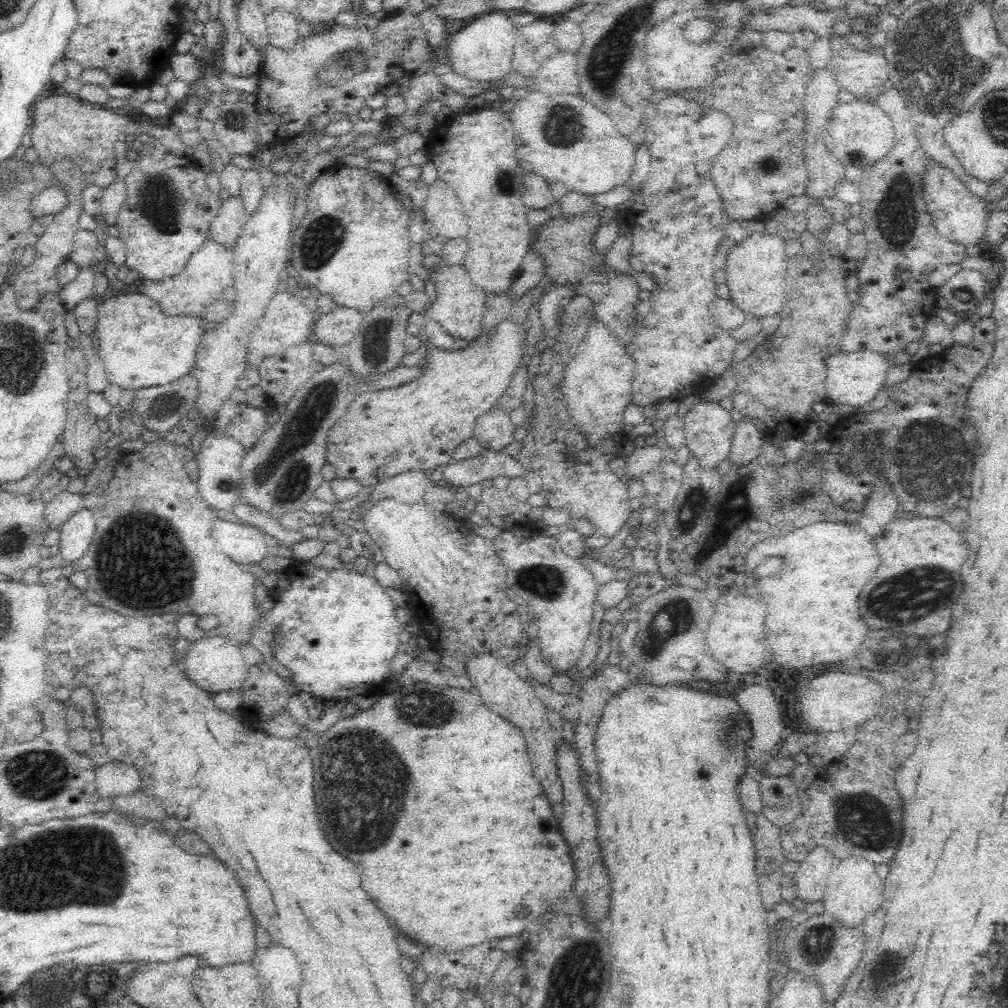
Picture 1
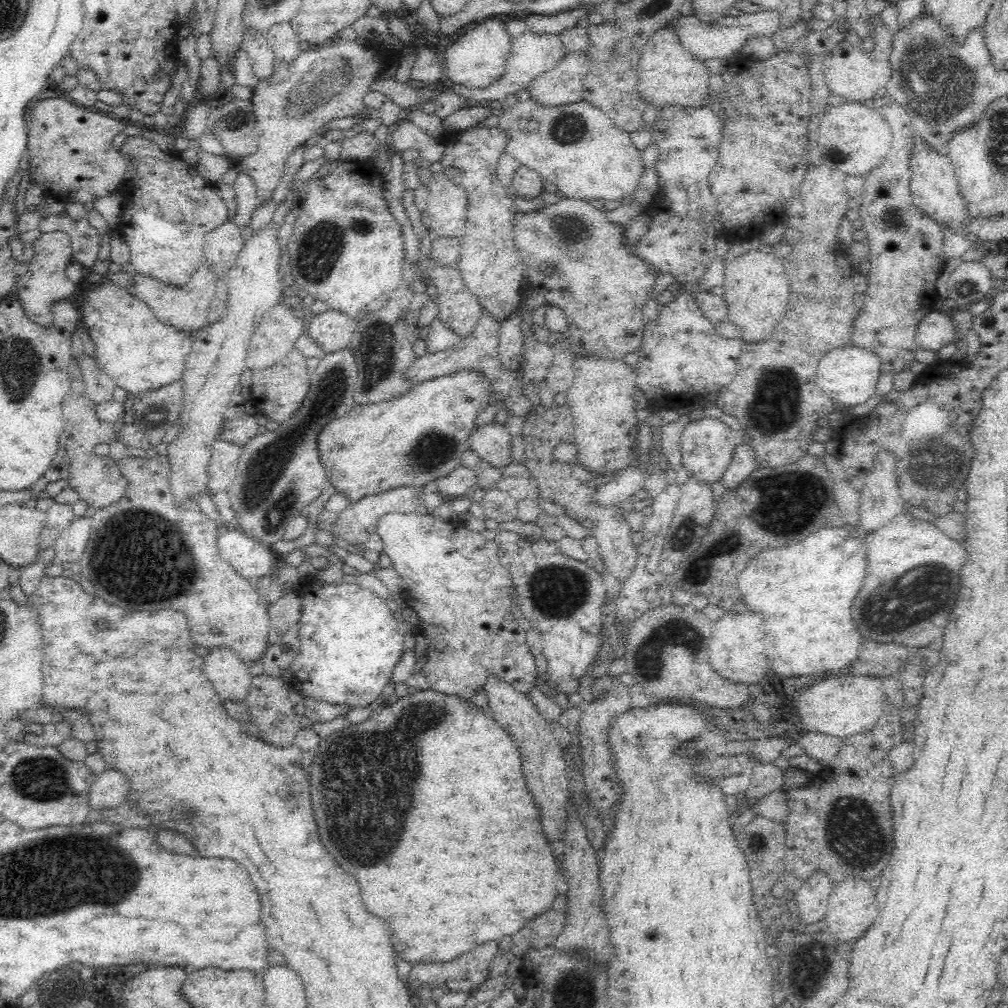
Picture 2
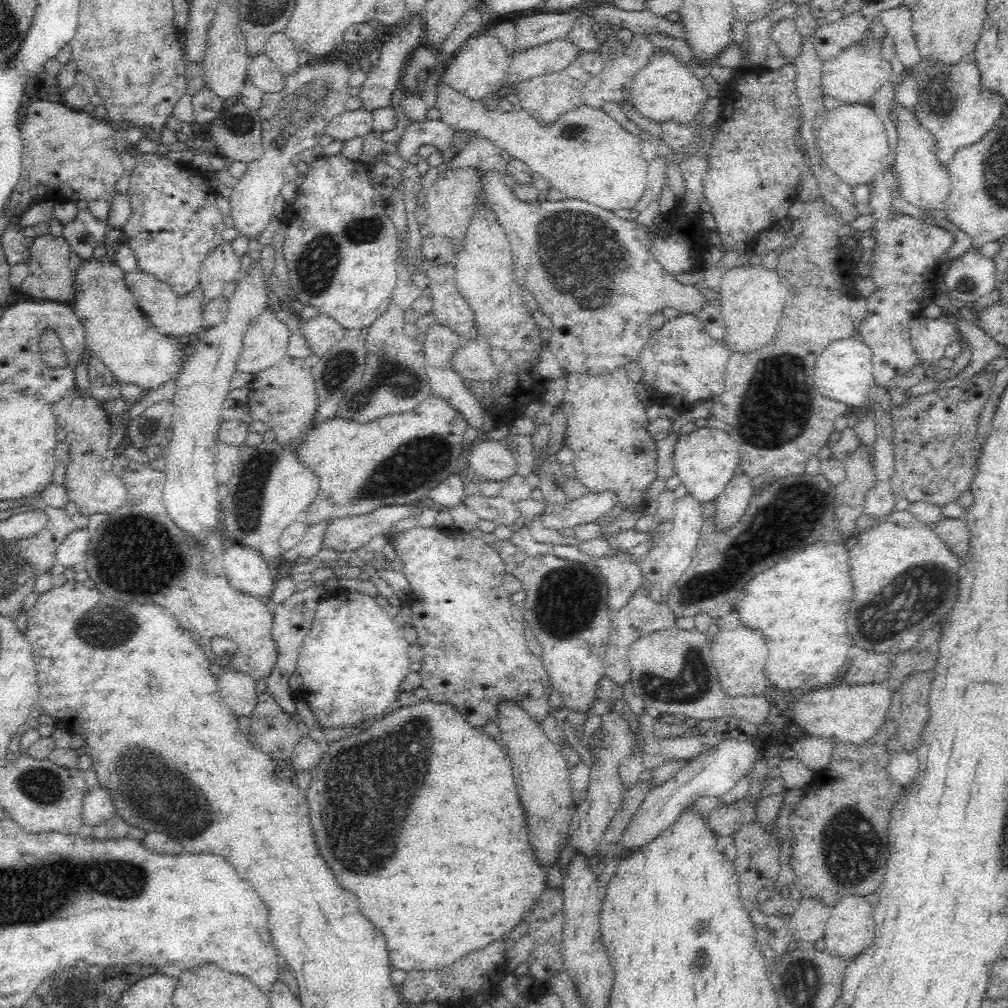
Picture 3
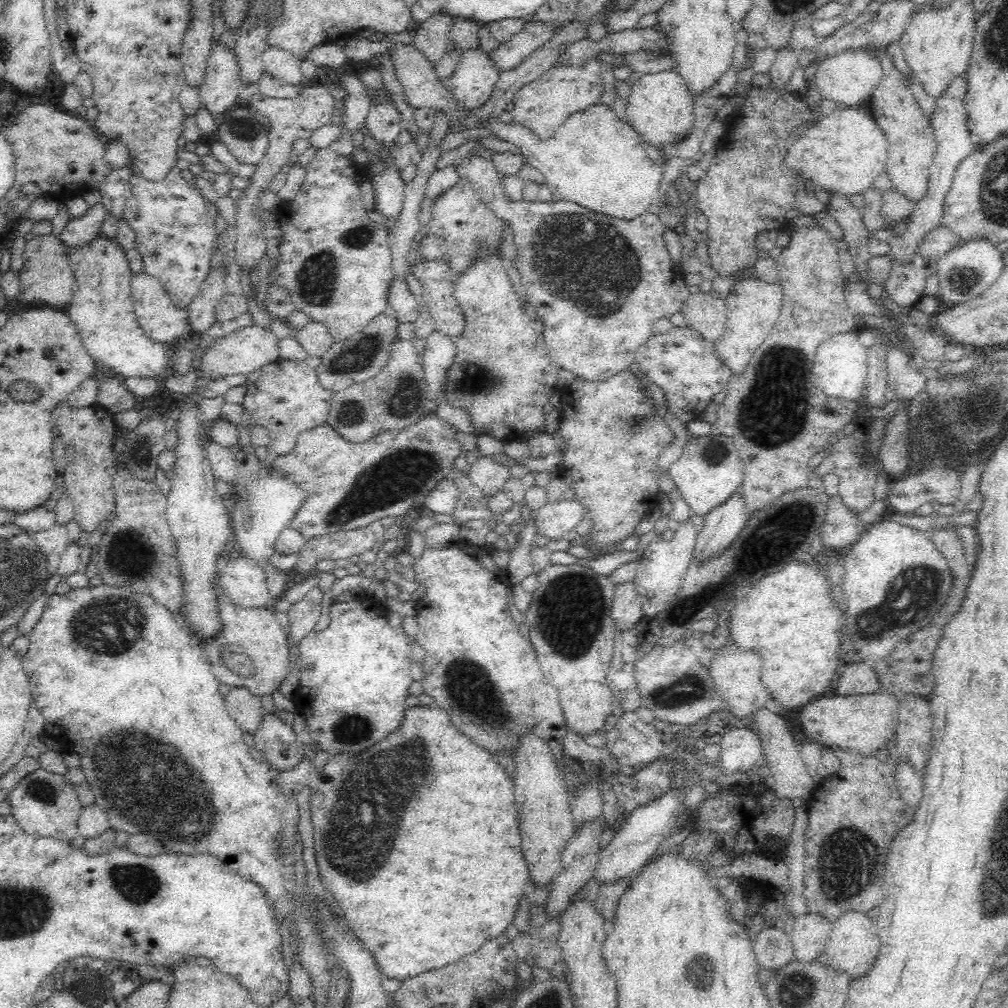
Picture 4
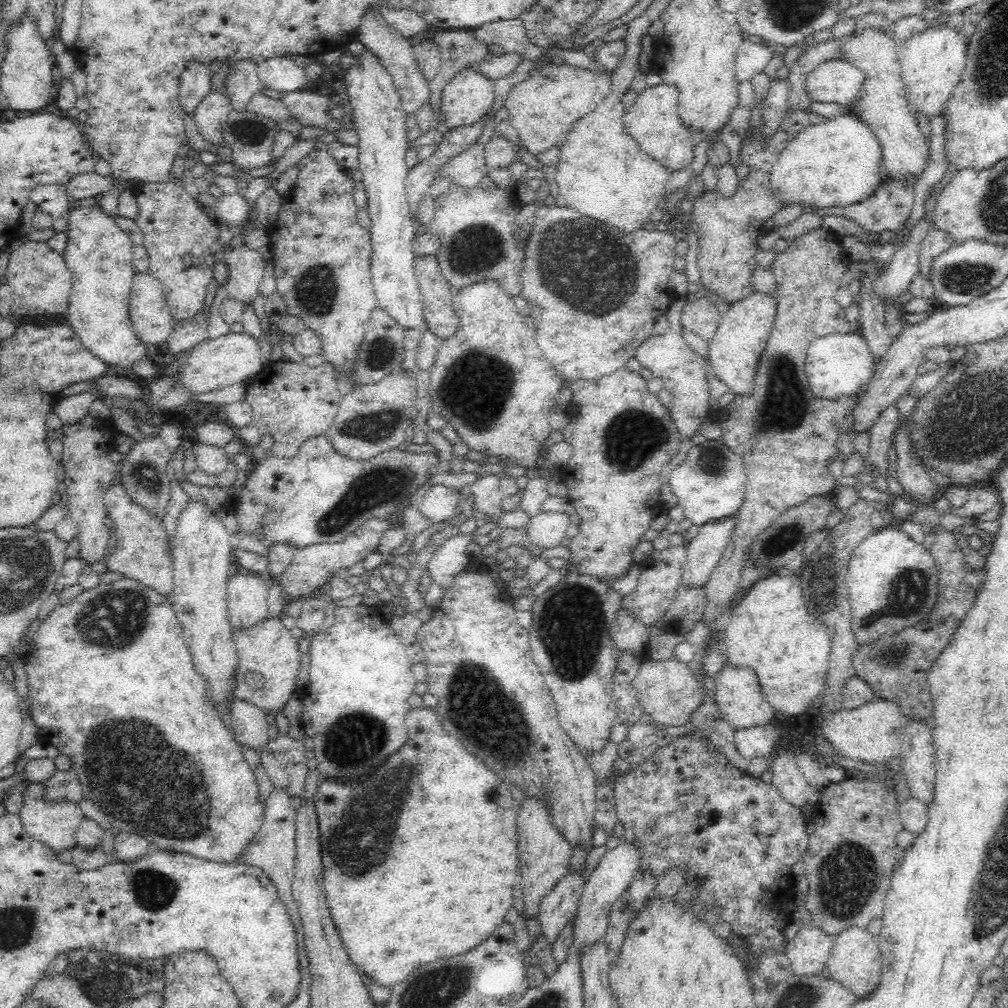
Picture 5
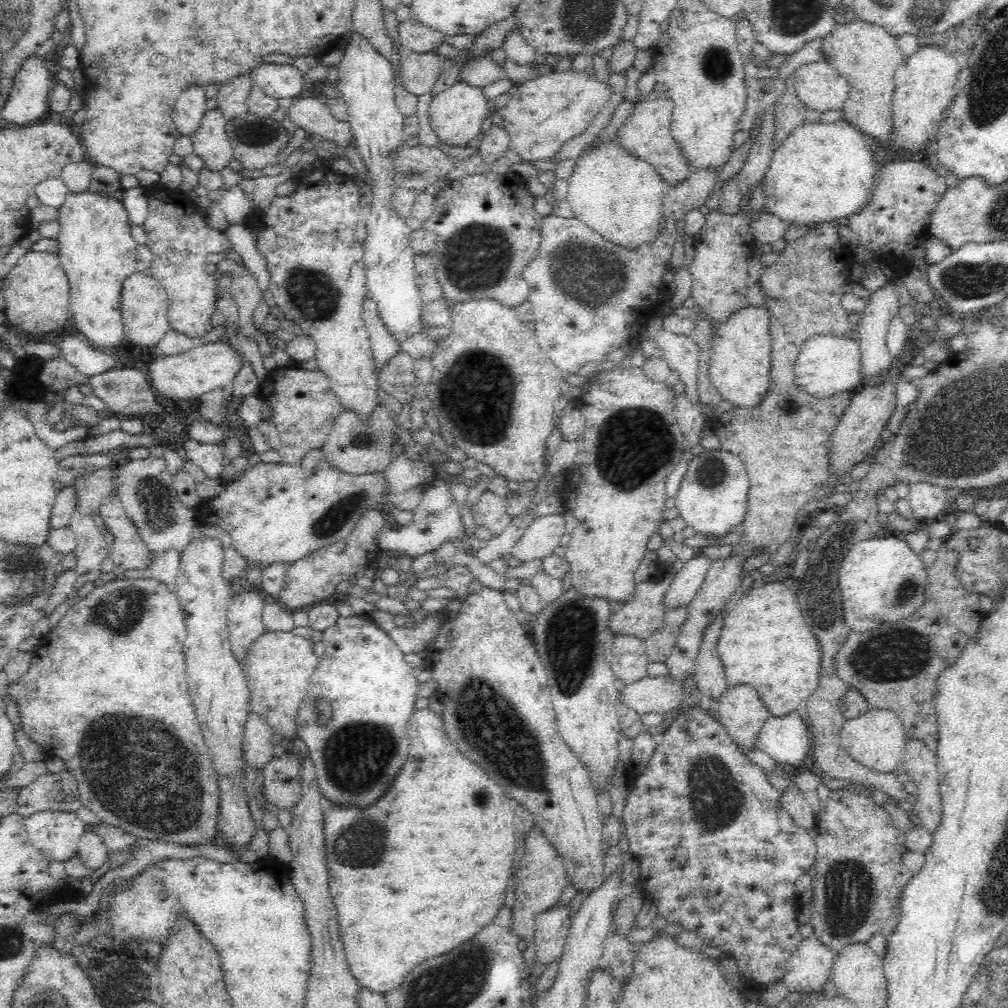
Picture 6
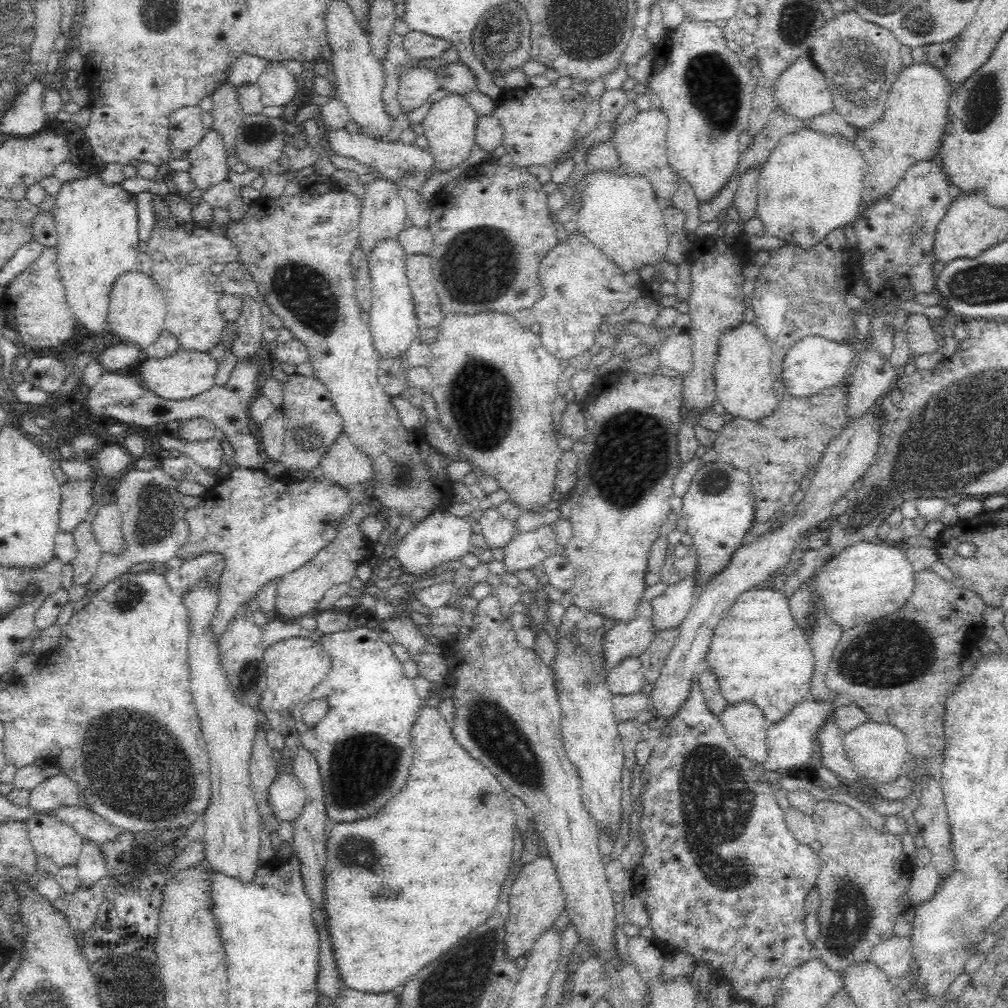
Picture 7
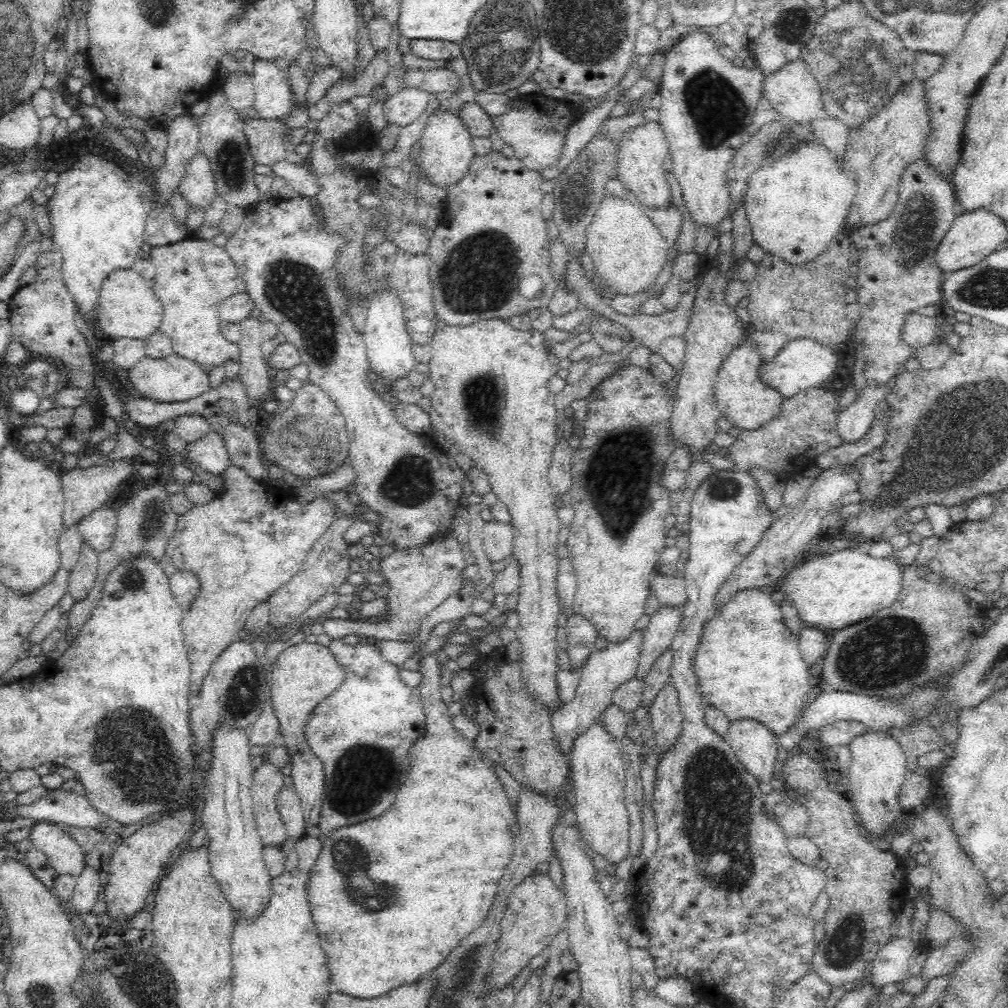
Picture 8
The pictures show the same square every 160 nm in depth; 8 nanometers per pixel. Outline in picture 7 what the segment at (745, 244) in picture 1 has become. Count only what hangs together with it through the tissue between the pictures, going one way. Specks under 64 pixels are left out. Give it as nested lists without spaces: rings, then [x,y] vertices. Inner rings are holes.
[[[743,321],[734,328],[726,328],[718,340],[718,356],[714,365],[716,398],[733,417],[745,420],[760,420],[770,416],[778,397],[775,391],[775,378],[771,371],[772,348],[757,324]]]

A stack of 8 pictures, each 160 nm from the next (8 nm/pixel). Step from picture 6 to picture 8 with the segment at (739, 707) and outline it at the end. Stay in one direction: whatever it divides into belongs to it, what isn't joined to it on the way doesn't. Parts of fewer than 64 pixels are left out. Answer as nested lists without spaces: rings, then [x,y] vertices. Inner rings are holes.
[[[734,720],[729,722],[725,740],[748,772],[760,782],[770,781],[779,750],[772,730],[758,720]]]

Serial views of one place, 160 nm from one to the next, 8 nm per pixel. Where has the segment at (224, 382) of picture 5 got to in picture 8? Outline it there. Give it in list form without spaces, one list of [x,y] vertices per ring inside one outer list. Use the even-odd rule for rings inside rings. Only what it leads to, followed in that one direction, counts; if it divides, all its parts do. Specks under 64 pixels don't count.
[[[174,352],[159,359],[148,356],[142,358],[138,364],[128,369],[128,378],[134,384],[138,396],[151,398],[156,402],[182,402],[200,396],[212,388],[208,372],[202,370],[202,367],[193,360],[177,356]]]

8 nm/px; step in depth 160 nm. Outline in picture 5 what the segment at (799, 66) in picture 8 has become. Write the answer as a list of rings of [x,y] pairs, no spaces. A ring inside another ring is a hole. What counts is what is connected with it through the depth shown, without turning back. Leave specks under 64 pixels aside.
[[[843,58],[819,64],[806,79],[806,90],[813,101],[832,102],[845,109],[852,104],[865,83],[866,75]]]

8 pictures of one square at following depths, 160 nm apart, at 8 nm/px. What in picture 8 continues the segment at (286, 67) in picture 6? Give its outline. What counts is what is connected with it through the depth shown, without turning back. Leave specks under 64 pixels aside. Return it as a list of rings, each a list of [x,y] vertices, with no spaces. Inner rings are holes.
[[[258,59],[254,63],[253,73],[251,74],[253,80],[255,101],[253,108],[258,111],[259,118],[276,118],[281,119],[287,115],[295,105],[293,94],[287,79],[286,71],[280,69],[274,61],[265,61]]]

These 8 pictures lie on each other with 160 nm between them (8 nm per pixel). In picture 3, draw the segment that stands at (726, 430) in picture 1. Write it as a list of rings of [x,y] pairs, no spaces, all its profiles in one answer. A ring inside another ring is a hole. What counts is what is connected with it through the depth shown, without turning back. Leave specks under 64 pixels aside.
[[[708,426],[678,436],[673,452],[675,474],[687,492],[700,502],[710,502],[725,490],[740,462],[738,443],[726,430]]]

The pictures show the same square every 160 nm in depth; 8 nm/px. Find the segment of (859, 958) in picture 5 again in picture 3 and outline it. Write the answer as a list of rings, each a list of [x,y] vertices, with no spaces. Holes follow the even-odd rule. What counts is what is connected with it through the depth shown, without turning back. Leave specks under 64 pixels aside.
[[[846,894],[831,907],[821,946],[831,956],[852,959],[874,940],[874,905],[857,894]]]

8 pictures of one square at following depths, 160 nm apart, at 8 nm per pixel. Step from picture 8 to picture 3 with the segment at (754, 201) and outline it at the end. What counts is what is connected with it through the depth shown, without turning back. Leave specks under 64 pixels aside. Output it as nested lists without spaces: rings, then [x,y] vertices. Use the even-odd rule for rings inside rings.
[[[840,103],[839,106],[840,108],[834,107],[832,110],[827,111],[824,124],[819,128],[817,136],[820,146],[819,154],[821,154],[824,164],[846,184],[851,187],[856,186],[856,184],[867,184],[876,176],[880,169],[887,166],[888,160],[886,157],[890,154],[890,149],[888,148],[884,124],[874,113],[872,104]]]

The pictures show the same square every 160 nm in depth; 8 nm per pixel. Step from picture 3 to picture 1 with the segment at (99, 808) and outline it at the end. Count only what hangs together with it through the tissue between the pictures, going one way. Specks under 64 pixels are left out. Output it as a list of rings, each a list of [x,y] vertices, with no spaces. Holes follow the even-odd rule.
[[[109,759],[97,767],[95,784],[100,799],[106,799],[140,789],[141,776],[135,766]]]

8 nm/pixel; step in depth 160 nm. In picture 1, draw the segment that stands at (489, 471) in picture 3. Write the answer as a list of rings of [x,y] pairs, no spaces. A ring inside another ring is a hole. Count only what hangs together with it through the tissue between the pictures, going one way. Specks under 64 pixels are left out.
[[[495,406],[477,418],[473,437],[484,444],[484,448],[502,450],[507,443],[515,440],[514,429],[515,424],[508,411]]]

